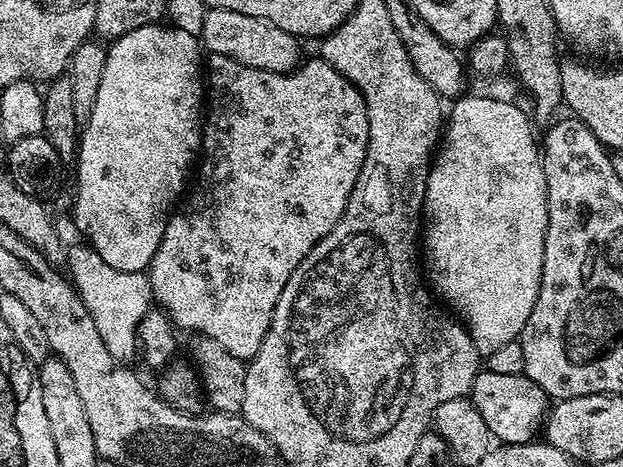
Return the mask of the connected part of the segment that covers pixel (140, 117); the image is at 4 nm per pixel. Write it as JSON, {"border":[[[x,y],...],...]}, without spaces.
{"border":[[[161,22],[139,26],[108,45],[107,66],[103,66],[103,79],[99,81],[99,95],[95,97],[95,110],[91,110],[91,118],[83,125],[83,131],[79,136],[79,147],[75,161],[75,169],[77,168],[77,201],[73,204],[73,220],[77,223],[78,230],[86,236],[82,237],[87,241],[89,247],[99,254],[99,258],[103,258],[103,262],[115,266],[115,270],[145,272],[148,269],[151,258],[155,258],[155,250],[159,250],[159,242],[163,242],[165,224],[169,221],[175,205],[182,199],[183,193],[186,191],[185,179],[188,176],[190,179],[191,169],[202,151],[203,56],[201,60],[201,52],[203,53],[203,48],[198,37],[187,34],[187,30],[179,30]]]}

